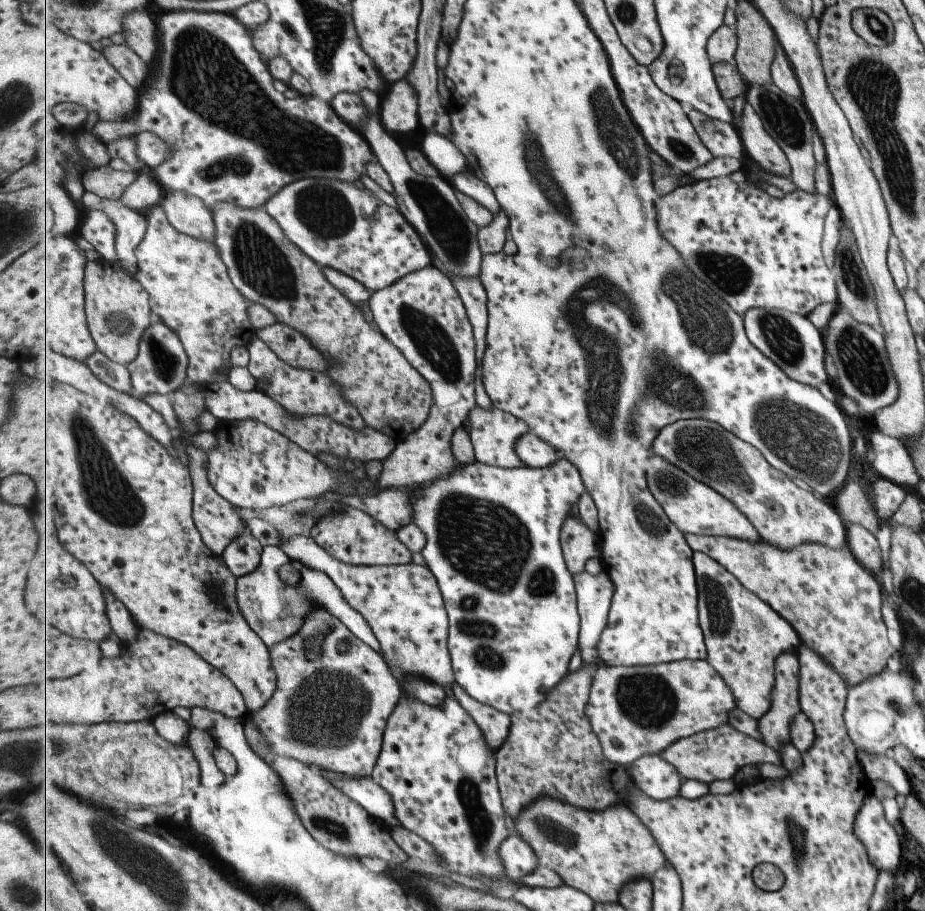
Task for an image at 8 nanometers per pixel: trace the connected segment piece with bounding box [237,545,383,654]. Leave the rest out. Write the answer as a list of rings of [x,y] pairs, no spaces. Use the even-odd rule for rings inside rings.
[[[264,546],[259,568],[249,576],[237,578],[237,602],[239,602],[239,608],[241,608],[241,612],[243,612],[249,626],[259,634],[263,642],[266,642],[268,647],[273,648],[275,644],[287,640],[289,636],[295,636],[303,628],[307,616],[313,610],[324,609],[331,612],[333,616],[337,616],[360,639],[363,639],[371,648],[381,654],[383,652],[381,642],[377,640],[373,628],[369,626],[365,616],[361,612],[357,612],[347,602],[347,598],[343,596],[343,590],[339,590],[339,586],[333,582],[333,578],[329,578],[329,574],[299,564],[302,579],[297,586],[289,586],[289,584],[285,584],[281,580],[279,570],[285,562],[284,552],[285,550],[278,546]]]

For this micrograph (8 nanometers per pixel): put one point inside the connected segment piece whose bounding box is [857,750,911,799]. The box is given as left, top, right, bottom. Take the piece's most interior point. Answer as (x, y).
(882, 768)

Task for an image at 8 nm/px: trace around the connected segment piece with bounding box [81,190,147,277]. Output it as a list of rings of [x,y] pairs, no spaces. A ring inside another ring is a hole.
[[[87,190],[81,204],[86,212],[105,212],[117,226],[117,254],[120,265],[132,276],[138,272],[137,248],[147,234],[146,214],[129,208],[122,200],[109,200]]]

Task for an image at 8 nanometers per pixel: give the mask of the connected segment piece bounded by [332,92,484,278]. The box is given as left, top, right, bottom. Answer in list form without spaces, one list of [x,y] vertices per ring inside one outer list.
[[[353,92],[338,94],[332,102],[335,112],[347,123],[358,130],[367,138],[371,148],[381,166],[387,170],[395,184],[393,196],[398,209],[406,215],[406,219],[415,227],[426,246],[437,258],[442,269],[447,268],[450,276],[461,276],[461,278],[481,278],[483,270],[484,254],[479,246],[479,227],[467,216],[465,209],[457,196],[455,190],[449,186],[448,180],[441,178],[429,178],[417,174],[411,164],[407,162],[407,156],[403,152],[400,142],[392,134],[385,130],[380,114],[367,112],[367,106],[360,95]]]

